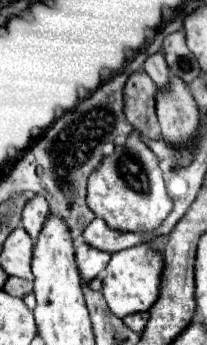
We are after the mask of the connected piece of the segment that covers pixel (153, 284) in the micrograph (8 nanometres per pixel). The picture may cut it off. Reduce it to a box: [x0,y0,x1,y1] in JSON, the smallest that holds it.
[100,244,162,318]

